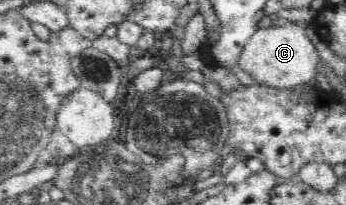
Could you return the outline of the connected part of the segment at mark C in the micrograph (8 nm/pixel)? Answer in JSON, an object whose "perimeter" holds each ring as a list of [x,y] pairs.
{"perimeter":[[[287,22],[284,26],[257,28],[243,45],[237,65],[255,82],[272,88],[293,89],[315,79],[319,54],[311,39],[306,35],[306,26]]]}

